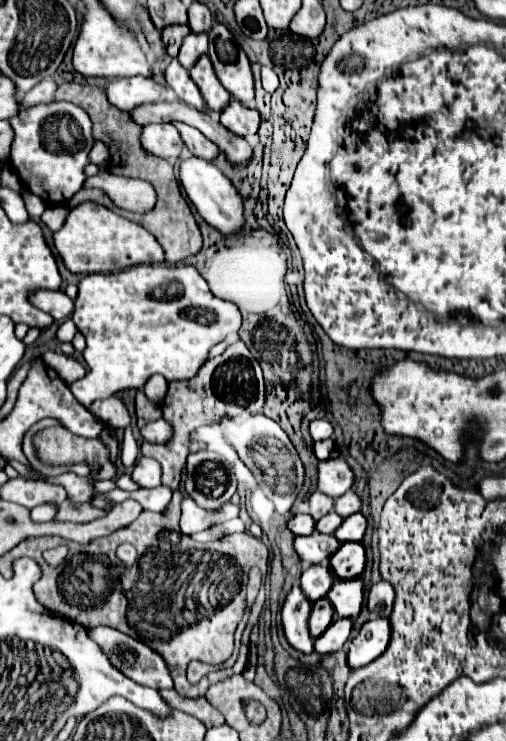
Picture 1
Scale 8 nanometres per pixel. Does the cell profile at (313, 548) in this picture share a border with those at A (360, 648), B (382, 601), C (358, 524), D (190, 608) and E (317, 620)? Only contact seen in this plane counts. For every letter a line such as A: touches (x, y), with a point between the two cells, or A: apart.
A: apart
B: apart
C: touches (337, 540)
D: apart
E: apart

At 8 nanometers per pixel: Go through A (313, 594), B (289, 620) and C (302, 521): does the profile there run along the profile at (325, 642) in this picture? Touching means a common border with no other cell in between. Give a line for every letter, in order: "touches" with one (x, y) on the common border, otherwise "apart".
A: apart
B: touches (313, 647)
C: apart

